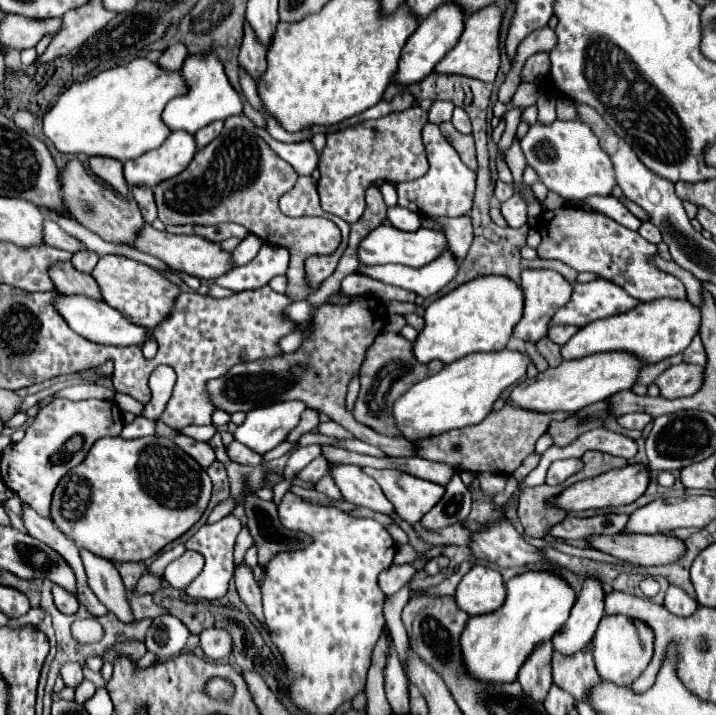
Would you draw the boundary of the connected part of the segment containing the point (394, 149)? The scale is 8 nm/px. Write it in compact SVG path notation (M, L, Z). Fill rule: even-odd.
M412 106L406 112L388 114L380 120L366 120L344 130L328 132L326 146L318 160L318 194L322 208L340 216L348 224L354 224L364 212L364 192L372 182L388 180L398 184L424 176L428 172L428 160L420 132L426 122L428 112L420 106Z

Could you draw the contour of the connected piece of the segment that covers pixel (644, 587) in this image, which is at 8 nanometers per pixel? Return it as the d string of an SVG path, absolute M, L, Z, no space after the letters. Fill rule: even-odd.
M646 577L640 582L640 589L646 597L653 598L659 592L660 586L652 577Z

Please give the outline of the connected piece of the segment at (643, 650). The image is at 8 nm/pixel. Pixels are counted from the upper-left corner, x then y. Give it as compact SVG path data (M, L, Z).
M624 614L604 616L592 640L592 652L594 652L598 674L602 676L604 682L630 686L652 660L654 632L648 624L644 624L644 620L638 620L638 618L630 618Z

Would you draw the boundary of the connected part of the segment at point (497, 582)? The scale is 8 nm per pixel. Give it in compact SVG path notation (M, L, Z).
M476 564L460 580L456 588L458 606L470 616L480 616L498 610L504 604L506 588L498 570Z

